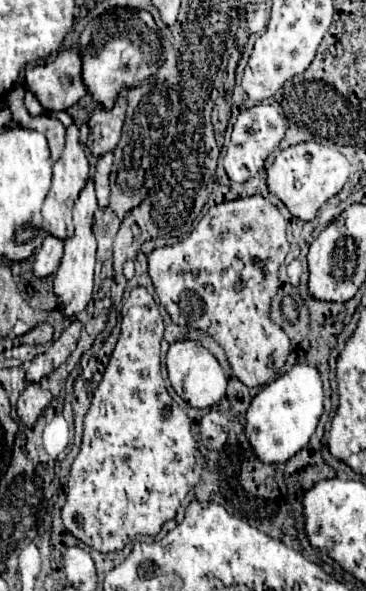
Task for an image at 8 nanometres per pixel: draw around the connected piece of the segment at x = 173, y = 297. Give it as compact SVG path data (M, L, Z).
M257 194L211 206L185 240L173 246L155 248L147 254L147 272L153 280L159 302L169 312L171 320L179 326L209 332L209 336L213 336L213 340L225 350L233 374L251 388L271 382L291 352L287 334L269 318L271 300L279 288L279 266L289 252L285 228L287 224L279 208Z

